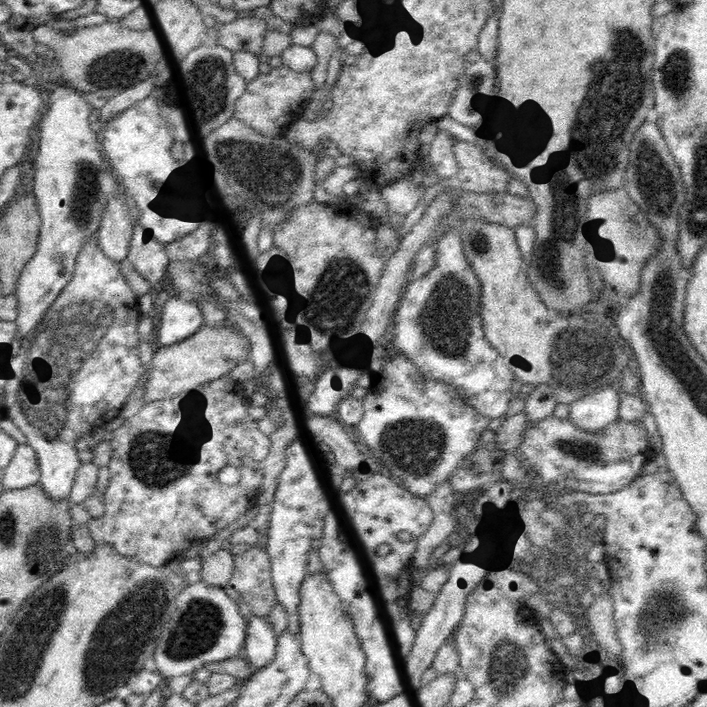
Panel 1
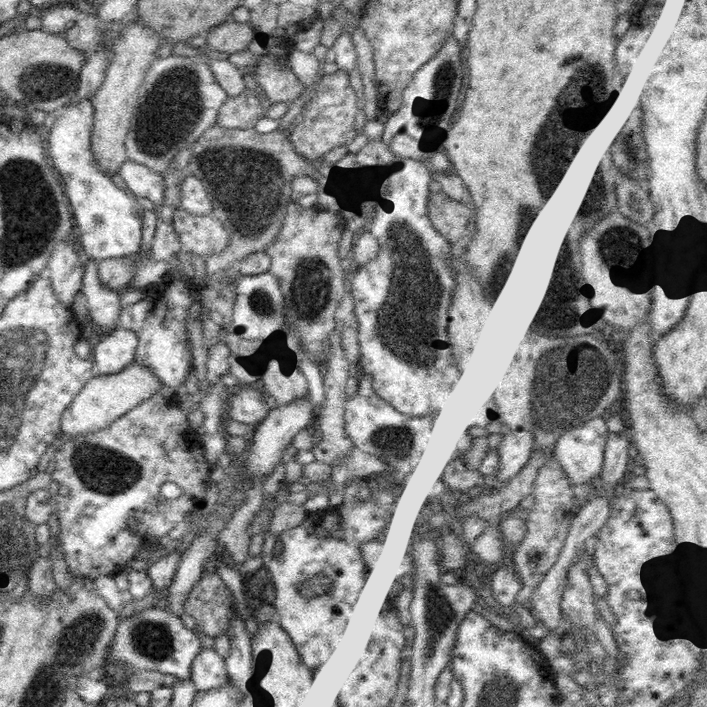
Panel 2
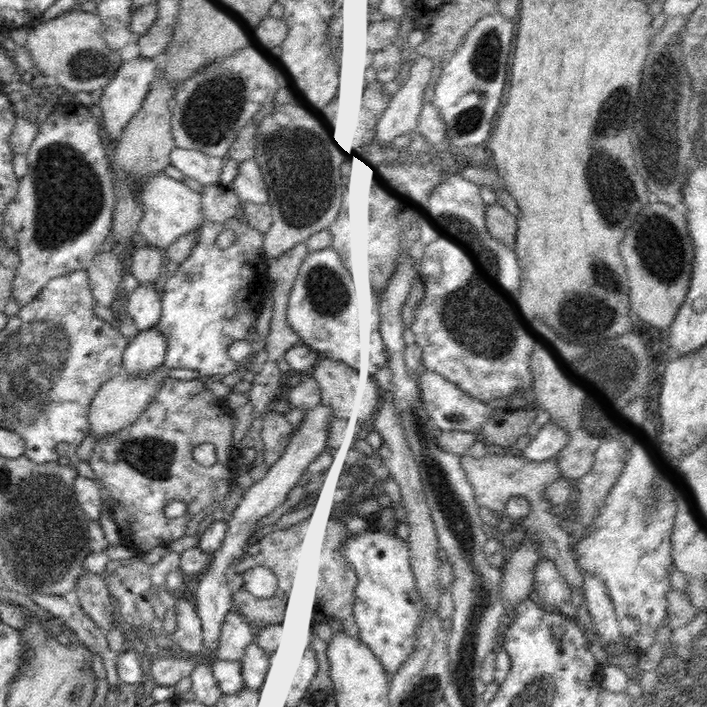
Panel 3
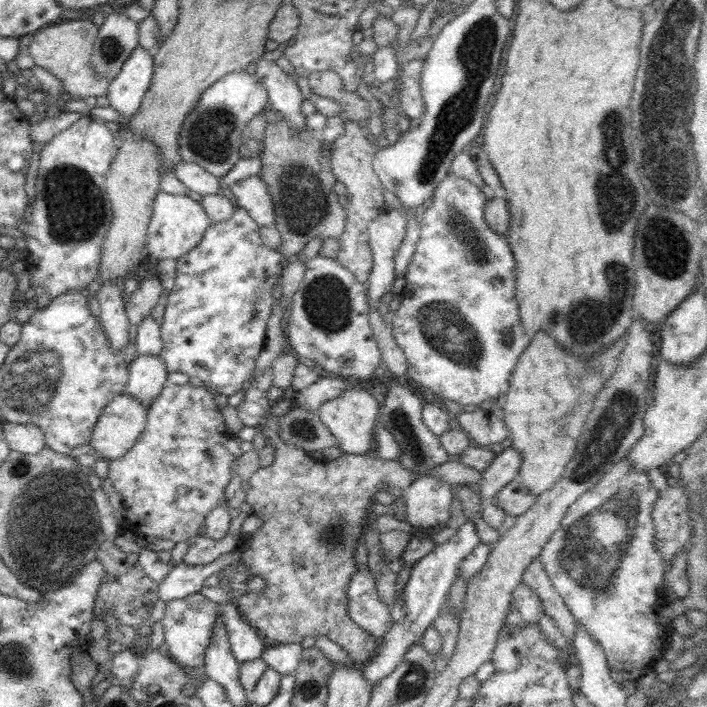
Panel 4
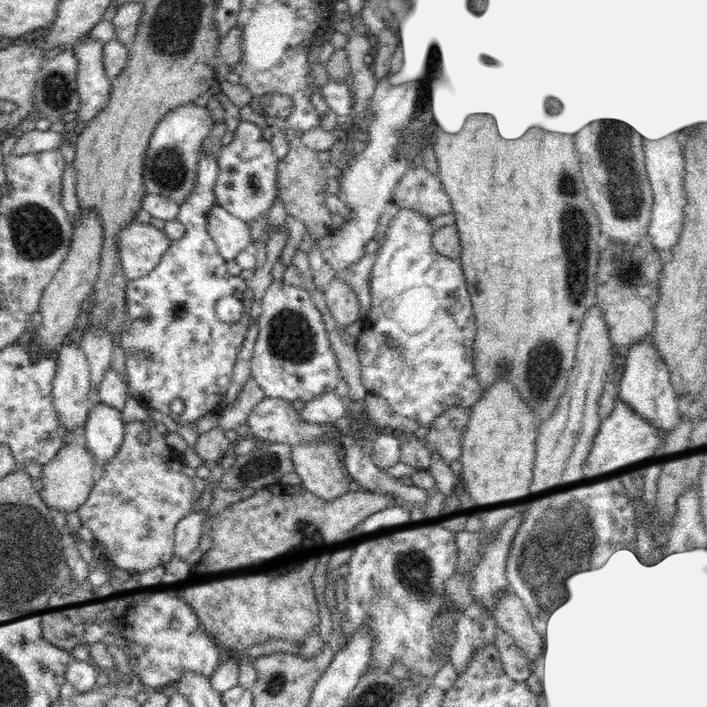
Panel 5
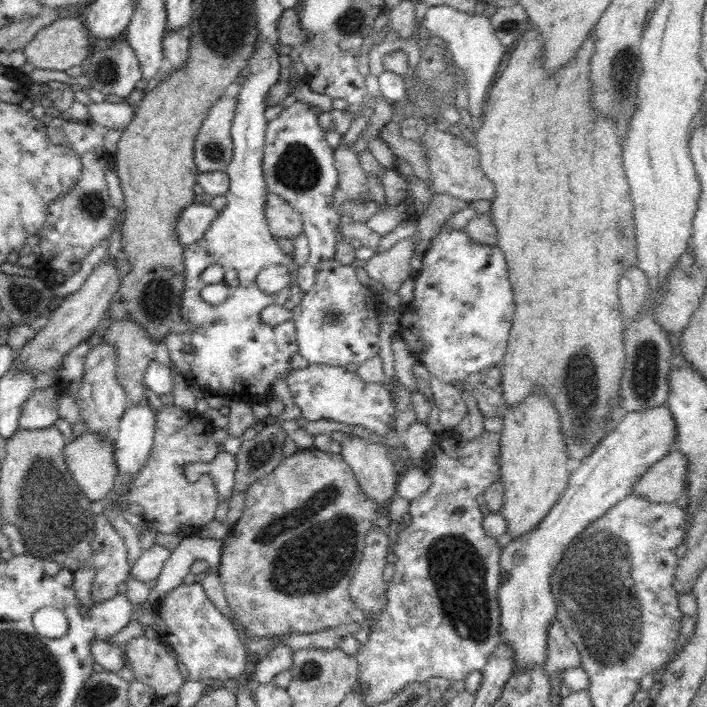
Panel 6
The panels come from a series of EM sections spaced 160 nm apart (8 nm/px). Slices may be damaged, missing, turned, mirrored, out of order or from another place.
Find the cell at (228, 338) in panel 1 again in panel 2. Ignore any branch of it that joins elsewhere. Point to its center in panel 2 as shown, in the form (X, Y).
(105, 398)

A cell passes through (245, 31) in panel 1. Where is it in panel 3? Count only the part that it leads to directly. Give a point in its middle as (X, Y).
(270, 33)

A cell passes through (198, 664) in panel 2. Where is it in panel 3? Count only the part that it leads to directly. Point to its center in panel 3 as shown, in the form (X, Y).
(255, 667)

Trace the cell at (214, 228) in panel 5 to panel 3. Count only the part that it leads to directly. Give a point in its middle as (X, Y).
(250, 184)

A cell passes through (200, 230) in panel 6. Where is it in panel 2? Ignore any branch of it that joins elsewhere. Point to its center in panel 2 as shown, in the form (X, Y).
(109, 220)

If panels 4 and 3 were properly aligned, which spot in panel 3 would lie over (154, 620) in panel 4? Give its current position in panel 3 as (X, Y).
(151, 617)

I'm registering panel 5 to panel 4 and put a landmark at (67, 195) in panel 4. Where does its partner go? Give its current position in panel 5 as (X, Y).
(20, 222)

